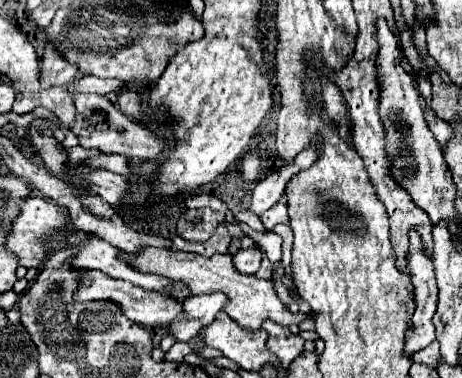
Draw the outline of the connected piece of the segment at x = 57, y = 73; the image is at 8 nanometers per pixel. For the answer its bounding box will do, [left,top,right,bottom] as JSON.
[40,45,78,87]

